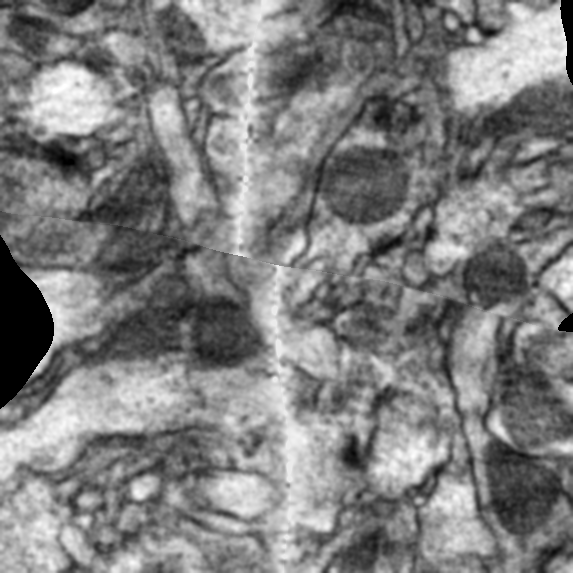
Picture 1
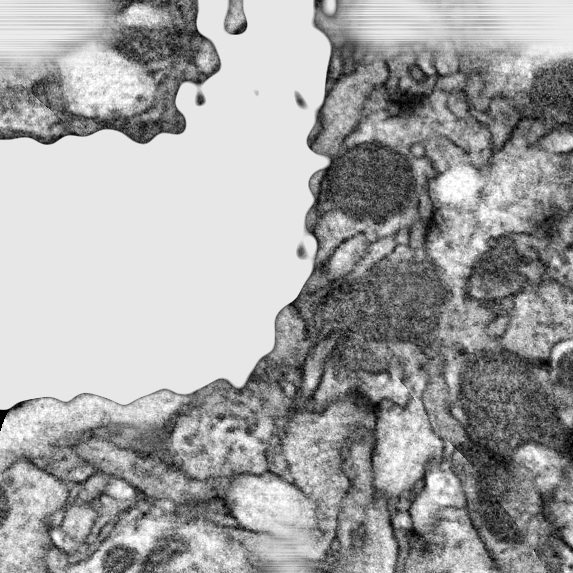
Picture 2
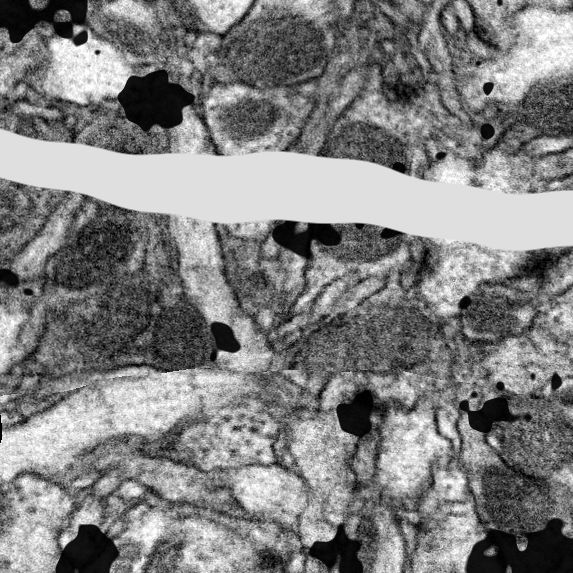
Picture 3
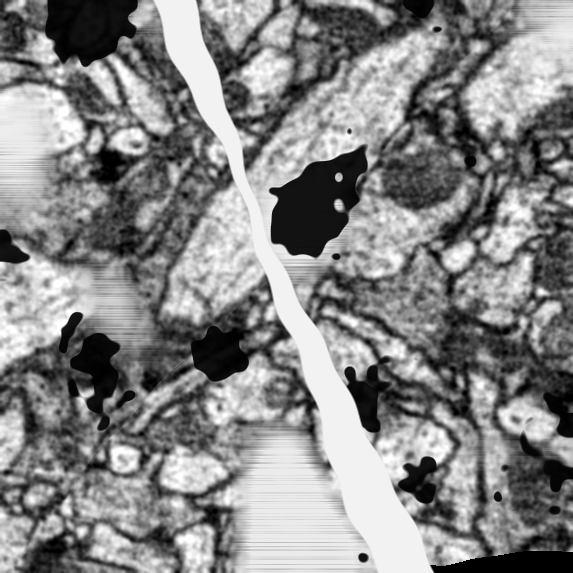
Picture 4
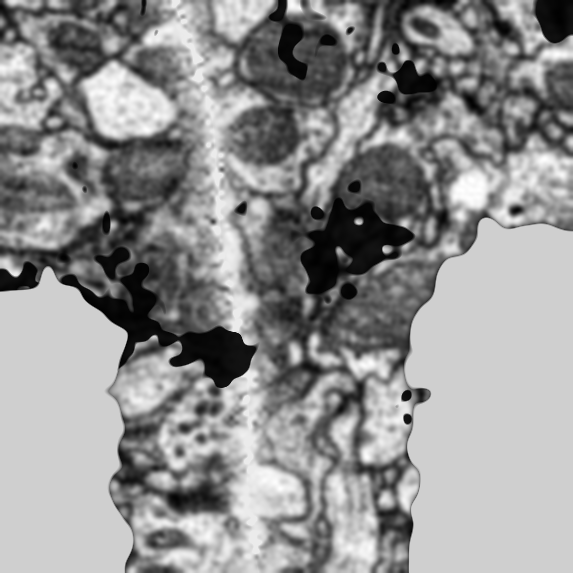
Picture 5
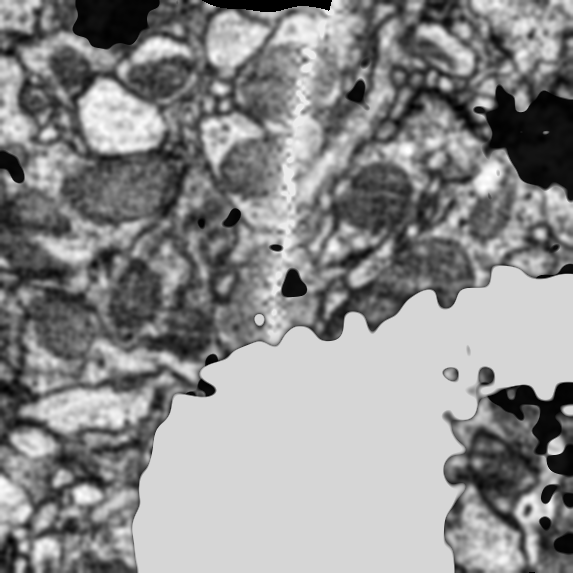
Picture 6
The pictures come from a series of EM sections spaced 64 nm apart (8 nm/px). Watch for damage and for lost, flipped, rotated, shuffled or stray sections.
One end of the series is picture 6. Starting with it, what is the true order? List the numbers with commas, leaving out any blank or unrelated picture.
6, 5, 2, 3, 1, 4

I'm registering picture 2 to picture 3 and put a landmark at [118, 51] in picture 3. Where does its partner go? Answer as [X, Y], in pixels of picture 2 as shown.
[124, 61]

